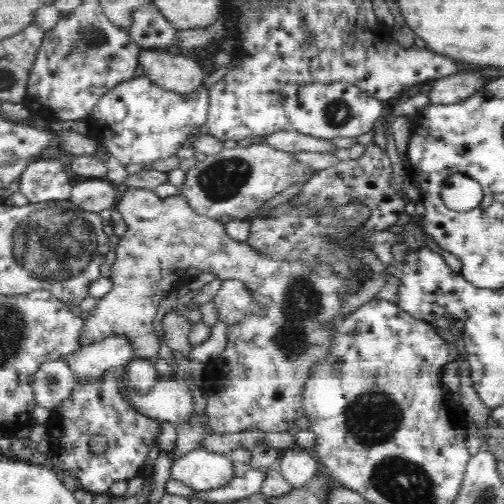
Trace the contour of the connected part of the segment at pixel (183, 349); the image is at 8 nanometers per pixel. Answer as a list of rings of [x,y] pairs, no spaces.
[[[176,310],[167,312],[162,319],[163,341],[172,351],[180,352],[186,359],[191,360],[190,327],[190,320]]]

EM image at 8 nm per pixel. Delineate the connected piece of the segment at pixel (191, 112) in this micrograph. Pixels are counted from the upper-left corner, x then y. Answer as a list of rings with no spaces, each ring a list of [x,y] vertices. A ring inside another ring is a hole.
[[[146,75],[132,77],[130,80],[111,88],[87,116],[87,135],[102,141],[116,160],[123,166],[127,164],[151,163],[156,160],[174,156],[179,148],[189,144],[202,124],[208,120],[209,89],[200,85],[194,92],[178,93],[154,84]]]

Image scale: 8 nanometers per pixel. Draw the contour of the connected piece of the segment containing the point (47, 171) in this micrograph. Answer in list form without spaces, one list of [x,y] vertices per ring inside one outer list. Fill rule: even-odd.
[[[57,155],[54,159],[34,158],[20,176],[20,194],[30,203],[59,201],[71,197],[72,182]]]

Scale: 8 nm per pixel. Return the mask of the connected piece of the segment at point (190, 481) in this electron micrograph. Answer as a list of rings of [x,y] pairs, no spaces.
[[[203,447],[178,457],[172,464],[170,476],[196,492],[220,488],[235,477],[234,466],[227,455]]]

